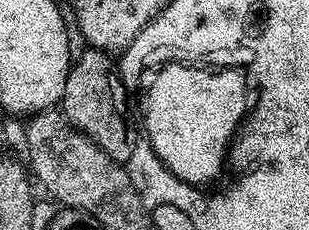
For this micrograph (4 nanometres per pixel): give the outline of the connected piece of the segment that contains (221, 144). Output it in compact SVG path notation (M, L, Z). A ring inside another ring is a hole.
M177 62L181 64L167 64L155 76L151 82L151 86L147 92L145 100L145 128L147 130L147 142L155 150L156 156L163 162L165 168L171 170L173 174L180 178L181 181L186 181L194 186L206 186L212 180L217 180L221 176L221 167L224 169L227 164L229 155L229 146L233 143L238 128L241 127L247 113L247 98L245 97L245 73L240 67L238 68L217 68L212 72L209 68L193 68L187 66L185 62Z

